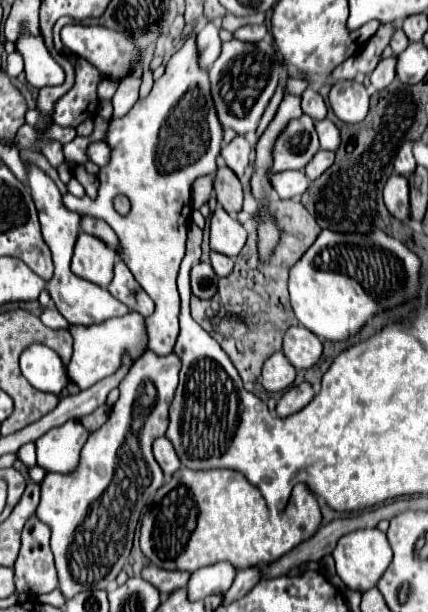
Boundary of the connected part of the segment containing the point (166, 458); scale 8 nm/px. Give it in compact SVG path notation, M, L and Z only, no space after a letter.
M158 438L154 442L154 456L156 456L156 462L160 464L164 476L170 480L174 470L180 468L180 460L172 448L172 442L168 438Z

